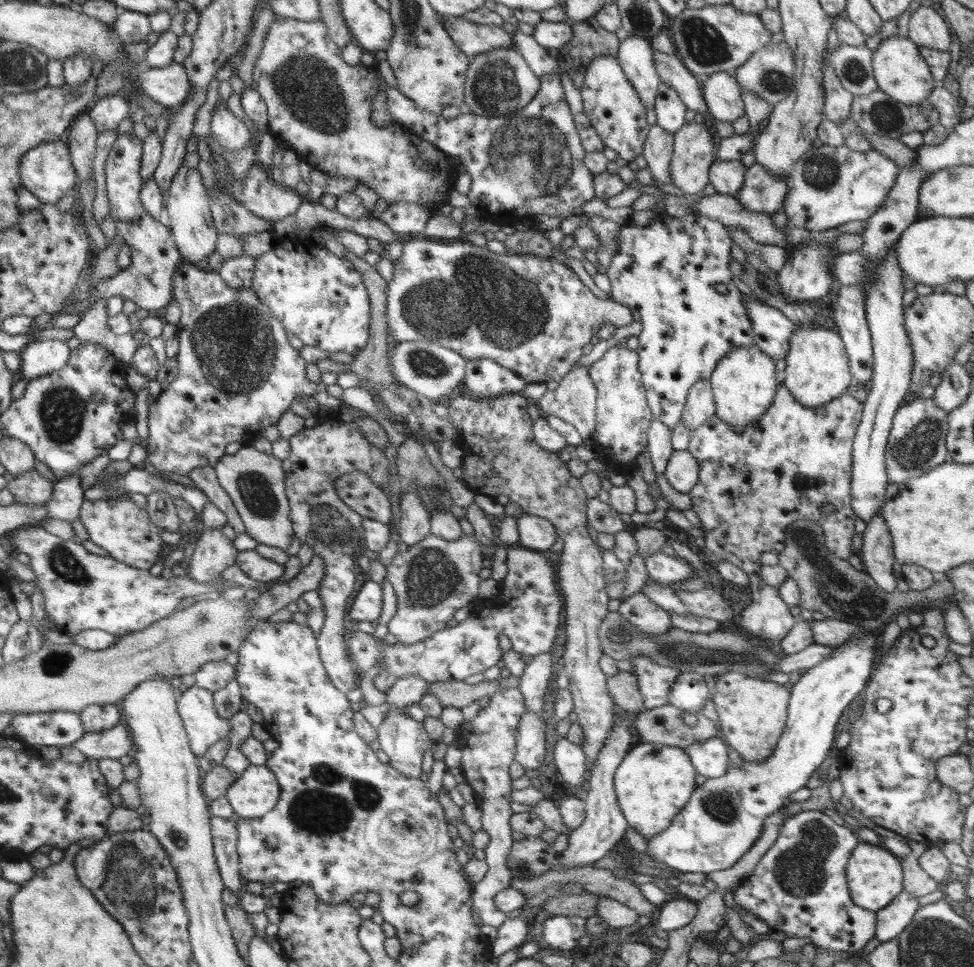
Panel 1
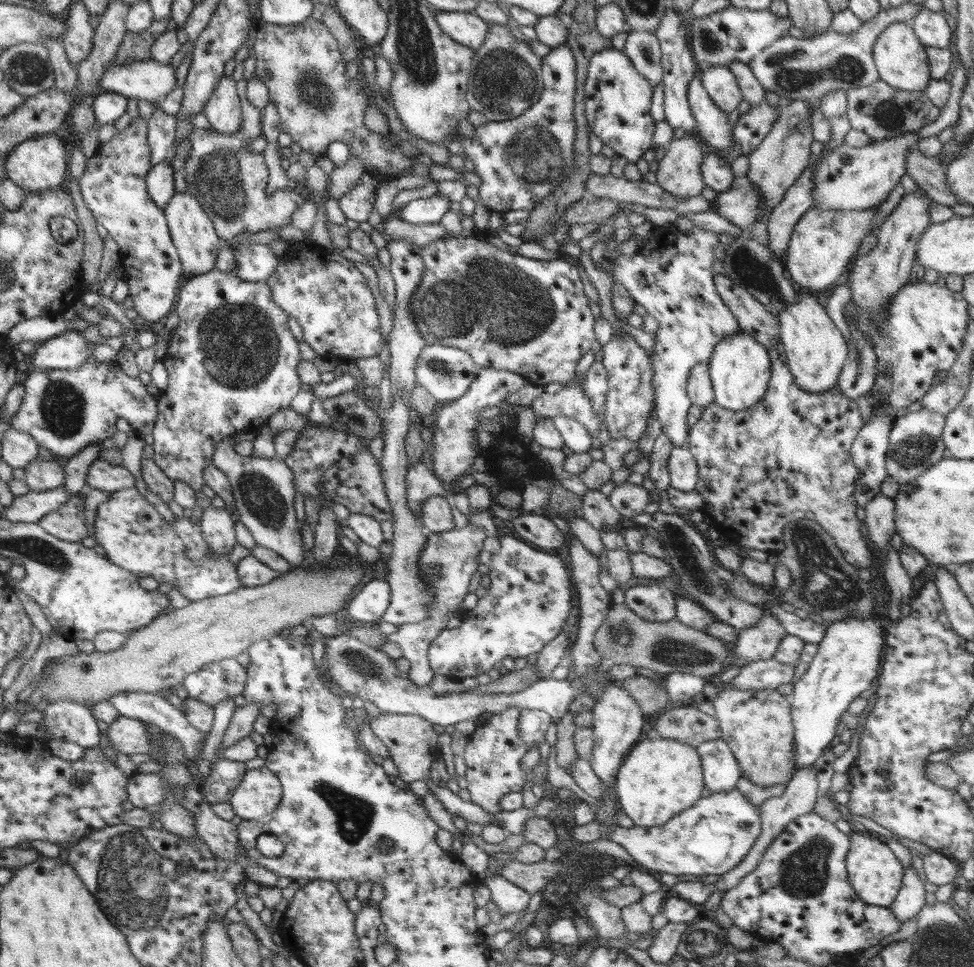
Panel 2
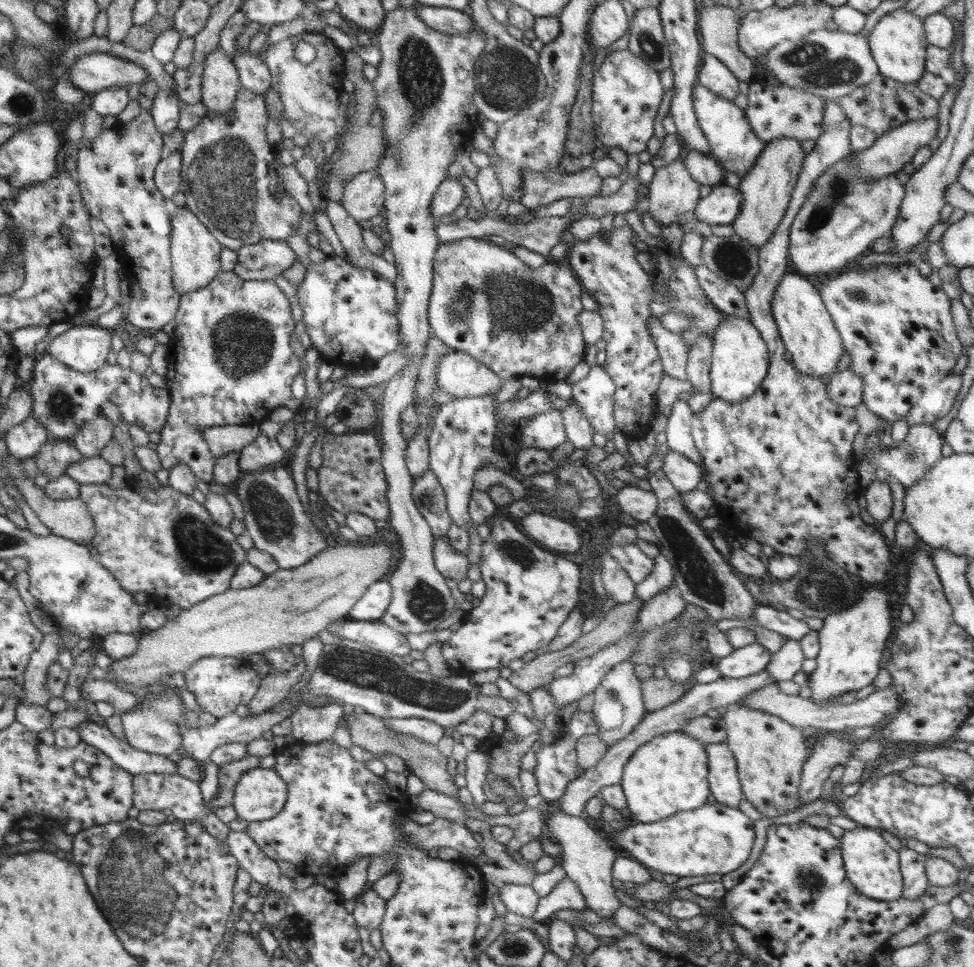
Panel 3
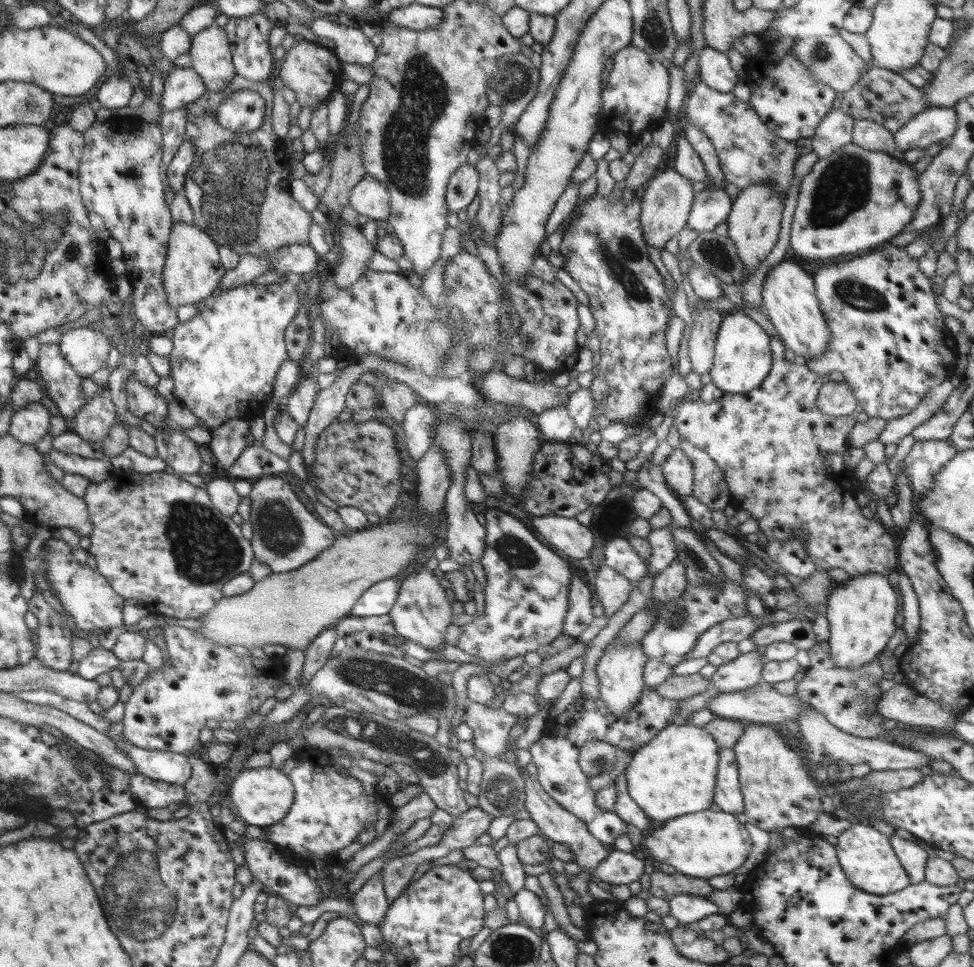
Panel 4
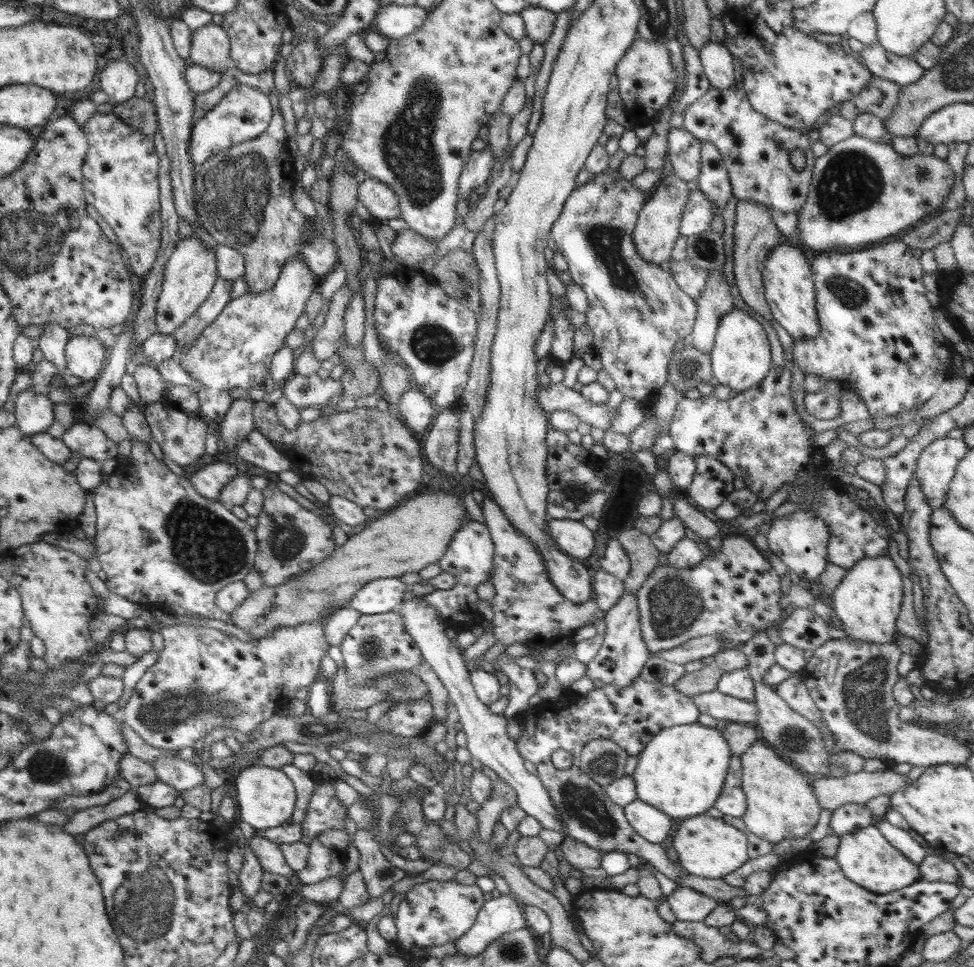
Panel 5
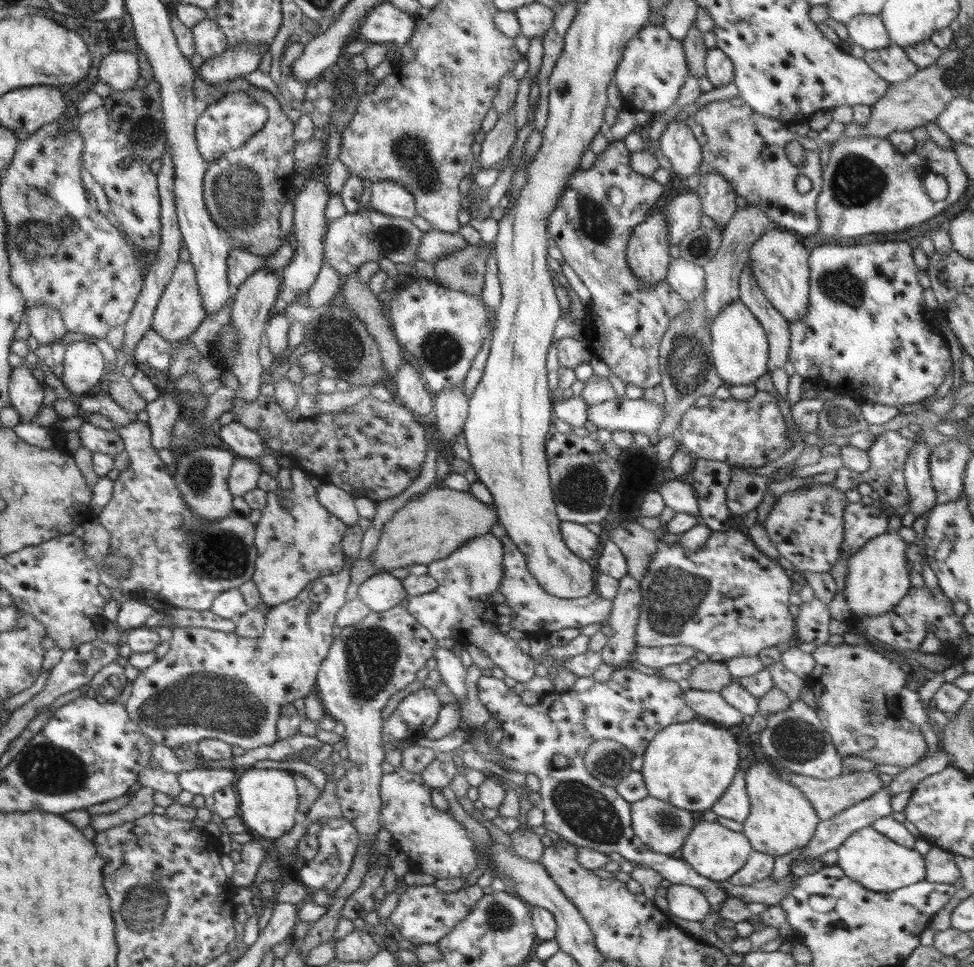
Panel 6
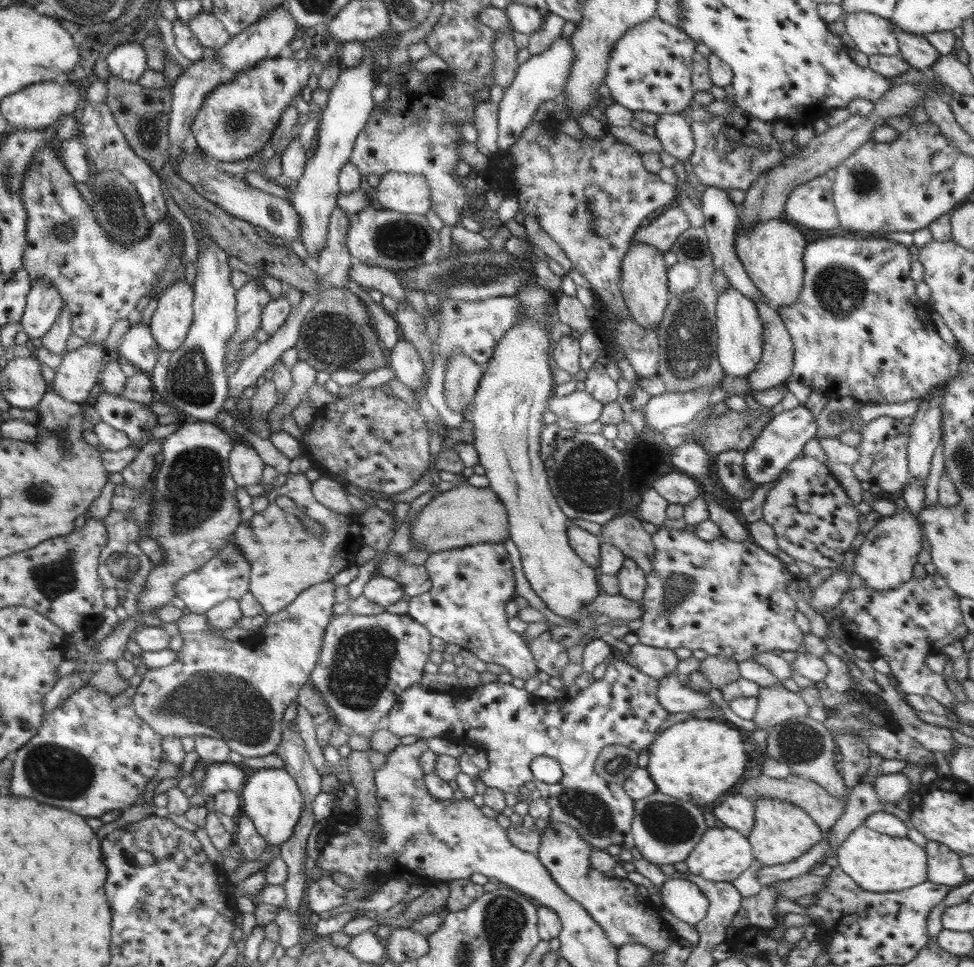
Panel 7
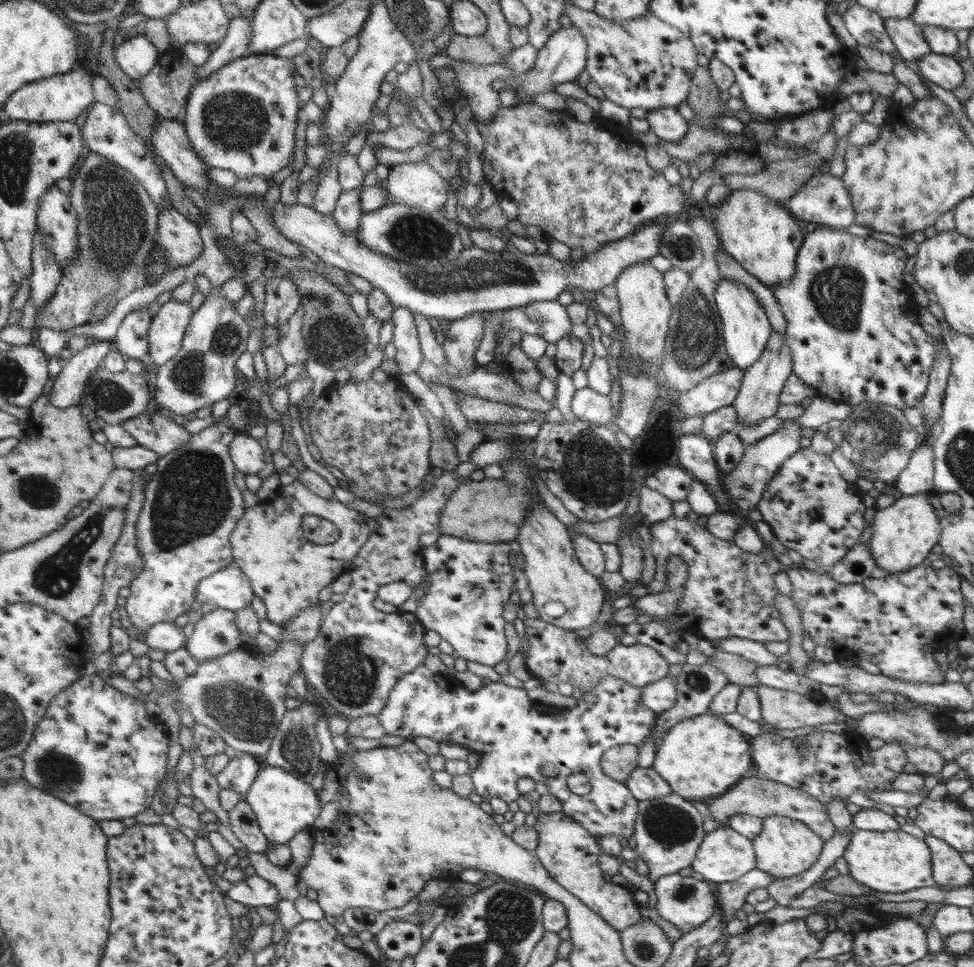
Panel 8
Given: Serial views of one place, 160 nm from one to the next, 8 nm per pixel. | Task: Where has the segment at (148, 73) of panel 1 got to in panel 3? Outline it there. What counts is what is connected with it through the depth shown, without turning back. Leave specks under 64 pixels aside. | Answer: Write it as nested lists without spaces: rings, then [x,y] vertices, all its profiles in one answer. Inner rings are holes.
[[[96,51],[83,55],[65,74],[69,74],[76,88],[91,96],[112,86],[120,86],[124,90],[132,84],[140,86],[147,80],[146,72],[135,62]]]

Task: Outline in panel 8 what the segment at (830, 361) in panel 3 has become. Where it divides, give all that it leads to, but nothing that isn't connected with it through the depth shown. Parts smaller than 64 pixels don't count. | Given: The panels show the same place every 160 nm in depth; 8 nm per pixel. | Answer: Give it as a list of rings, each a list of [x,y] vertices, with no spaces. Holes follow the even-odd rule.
[[[732,189],[731,193],[715,206],[715,211],[714,229],[718,230],[721,245],[734,260],[742,265],[742,268],[770,288],[778,283],[787,282],[794,276],[796,255],[804,237],[796,225],[796,219],[788,212],[784,204],[768,198],[763,192]]]

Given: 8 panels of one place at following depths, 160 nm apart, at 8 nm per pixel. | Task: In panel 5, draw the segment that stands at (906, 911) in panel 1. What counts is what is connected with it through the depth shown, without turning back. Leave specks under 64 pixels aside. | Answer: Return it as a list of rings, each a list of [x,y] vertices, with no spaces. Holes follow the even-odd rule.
[[[886,818],[876,821],[874,825],[898,852],[906,855],[906,858],[909,858],[915,865],[921,864],[926,850],[912,838],[907,830],[892,825]]]

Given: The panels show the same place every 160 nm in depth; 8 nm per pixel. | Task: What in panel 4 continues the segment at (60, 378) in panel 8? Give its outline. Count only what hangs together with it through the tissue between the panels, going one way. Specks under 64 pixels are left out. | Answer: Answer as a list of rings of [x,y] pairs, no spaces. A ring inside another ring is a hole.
[[[86,327],[70,329],[61,335],[59,348],[64,360],[82,378],[104,368],[114,335]]]

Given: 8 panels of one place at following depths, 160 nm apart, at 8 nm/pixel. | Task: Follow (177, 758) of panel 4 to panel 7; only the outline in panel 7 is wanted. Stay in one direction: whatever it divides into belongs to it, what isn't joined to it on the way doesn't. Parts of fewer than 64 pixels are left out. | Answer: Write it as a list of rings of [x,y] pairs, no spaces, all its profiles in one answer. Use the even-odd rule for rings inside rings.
[[[230,760],[223,763],[210,763],[205,769],[205,777],[199,782],[200,794],[214,796],[222,791],[239,791],[246,782],[246,774],[240,765]]]

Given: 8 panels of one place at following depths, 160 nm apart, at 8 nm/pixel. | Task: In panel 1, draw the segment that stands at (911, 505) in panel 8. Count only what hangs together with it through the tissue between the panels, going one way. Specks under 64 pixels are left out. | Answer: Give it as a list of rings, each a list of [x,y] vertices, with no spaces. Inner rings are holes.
[[[866,634],[862,638],[856,638],[856,640],[850,640],[846,644],[834,647],[834,651],[822,659],[822,662],[809,668],[789,690],[787,723],[772,756],[769,756],[764,762],[743,760],[740,767],[734,767],[731,763],[724,776],[707,778],[702,785],[697,785],[690,800],[674,817],[672,824],[660,834],[654,835],[652,840],[647,840],[648,855],[680,872],[709,874],[734,866],[734,863],[738,862],[738,859],[746,854],[754,842],[760,838],[764,819],[787,804],[788,796],[792,792],[806,787],[812,772],[819,768],[827,758],[828,752],[833,748],[834,738],[836,738],[834,732],[836,732],[838,720],[846,707],[853,700],[862,696],[874,671],[876,663],[873,660],[876,646],[880,646],[880,638]]]

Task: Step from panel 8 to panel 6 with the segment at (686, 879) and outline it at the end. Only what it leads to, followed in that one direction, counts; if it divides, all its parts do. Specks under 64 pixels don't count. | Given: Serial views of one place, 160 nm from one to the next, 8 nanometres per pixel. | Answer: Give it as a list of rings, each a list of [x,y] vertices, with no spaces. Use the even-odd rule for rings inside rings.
[[[671,884],[667,888],[667,902],[669,911],[682,918],[682,920],[701,920],[710,912],[710,905],[707,898],[695,888],[681,884]]]

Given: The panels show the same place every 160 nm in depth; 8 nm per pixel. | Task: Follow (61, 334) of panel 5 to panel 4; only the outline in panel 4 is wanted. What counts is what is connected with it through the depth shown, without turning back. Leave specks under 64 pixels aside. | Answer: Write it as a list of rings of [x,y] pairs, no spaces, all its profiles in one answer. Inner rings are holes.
[[[46,343],[40,345],[39,358],[35,363],[35,368],[40,374],[40,381],[43,382],[42,388],[46,397],[52,398],[52,402],[58,406],[60,416],[63,416],[68,422],[72,422],[75,418],[78,409],[86,404],[86,397],[82,391],[82,377],[80,377],[64,360],[62,351],[59,348],[59,343]]]

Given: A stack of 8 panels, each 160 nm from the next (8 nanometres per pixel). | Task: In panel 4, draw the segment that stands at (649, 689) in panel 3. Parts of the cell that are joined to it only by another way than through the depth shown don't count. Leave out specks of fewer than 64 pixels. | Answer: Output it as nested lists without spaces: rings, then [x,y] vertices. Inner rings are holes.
[[[695,673],[691,675],[672,674],[662,684],[654,686],[654,688],[660,698],[680,701],[701,694],[710,686],[710,680],[700,675],[700,673]]]

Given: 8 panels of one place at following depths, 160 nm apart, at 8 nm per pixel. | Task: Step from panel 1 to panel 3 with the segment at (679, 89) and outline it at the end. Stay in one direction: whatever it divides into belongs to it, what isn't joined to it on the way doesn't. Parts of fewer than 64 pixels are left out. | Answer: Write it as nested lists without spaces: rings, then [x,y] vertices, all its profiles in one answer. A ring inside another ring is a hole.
[[[696,82],[693,88],[693,108],[697,117],[698,126],[702,130],[708,148],[714,158],[719,159],[718,165],[725,173],[735,172],[740,177],[746,174],[756,159],[764,151],[765,143],[760,138],[754,136],[744,111],[736,106],[732,101],[724,100],[710,92],[702,83]]]

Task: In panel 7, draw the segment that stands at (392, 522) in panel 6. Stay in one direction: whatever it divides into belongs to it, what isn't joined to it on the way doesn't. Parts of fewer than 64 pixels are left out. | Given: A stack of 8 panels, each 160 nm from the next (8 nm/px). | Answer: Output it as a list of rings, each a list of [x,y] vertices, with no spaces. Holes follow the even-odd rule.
[[[462,483],[453,486],[446,492],[438,492],[418,513],[417,519],[412,521],[412,547],[418,546],[420,550],[427,550],[430,554],[461,547],[466,545],[476,545],[482,543],[503,543],[510,536],[509,520],[505,506],[501,498],[488,487],[475,487],[471,484]]]

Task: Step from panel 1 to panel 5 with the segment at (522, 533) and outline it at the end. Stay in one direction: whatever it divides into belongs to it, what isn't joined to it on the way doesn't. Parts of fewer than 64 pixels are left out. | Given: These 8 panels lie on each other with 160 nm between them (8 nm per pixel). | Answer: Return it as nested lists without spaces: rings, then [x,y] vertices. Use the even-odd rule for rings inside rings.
[[[548,517],[547,527],[557,546],[569,557],[584,559],[592,554],[594,534],[580,521]]]

